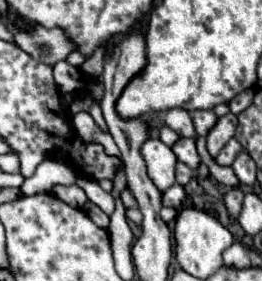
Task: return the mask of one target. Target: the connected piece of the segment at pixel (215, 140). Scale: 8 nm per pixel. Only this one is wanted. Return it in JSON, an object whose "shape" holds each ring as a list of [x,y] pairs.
{"shape":[[[228,113],[228,115],[220,117],[218,123],[212,127],[212,131],[206,137],[206,141],[208,141],[208,153],[212,155],[212,159],[216,159],[216,155],[220,153],[220,149],[234,137],[236,125],[238,125],[236,115]]]}

